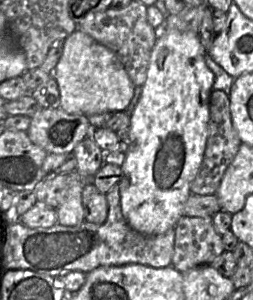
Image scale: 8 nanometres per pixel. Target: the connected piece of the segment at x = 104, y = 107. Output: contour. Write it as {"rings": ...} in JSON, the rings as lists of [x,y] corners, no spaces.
{"rings":[[[77,28],[64,41],[62,55],[52,71],[60,93],[60,108],[69,114],[91,116],[124,111],[131,102],[135,85],[117,55]]]}

